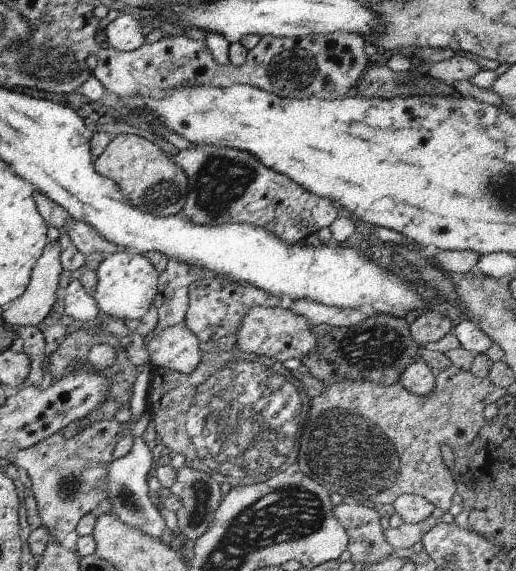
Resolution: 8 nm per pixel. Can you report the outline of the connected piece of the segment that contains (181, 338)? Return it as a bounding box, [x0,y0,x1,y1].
[147,325,203,374]

